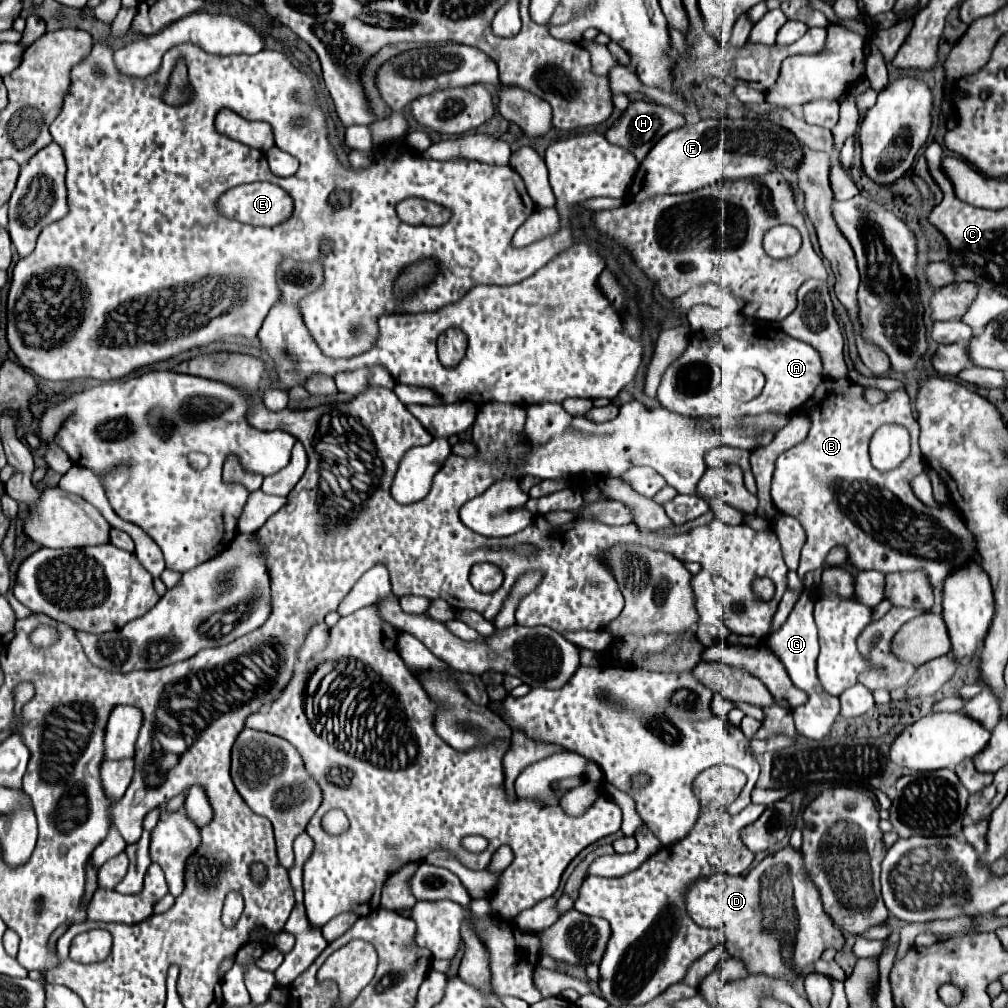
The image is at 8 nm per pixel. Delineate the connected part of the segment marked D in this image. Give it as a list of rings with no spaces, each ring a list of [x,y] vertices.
[[[791,847],[765,857],[747,875],[716,873],[709,879],[699,879],[689,889],[687,911],[697,925],[725,933],[725,949],[731,957],[743,959],[749,975],[769,975],[789,985],[795,983],[797,975],[805,975],[805,969],[827,947],[843,947],[841,929],[825,915],[817,889],[805,877],[801,853]]]

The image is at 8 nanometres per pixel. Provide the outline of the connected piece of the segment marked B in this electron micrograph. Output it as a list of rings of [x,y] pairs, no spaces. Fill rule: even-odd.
[[[841,379],[841,383],[827,383],[827,385],[823,383],[821,387],[817,387],[817,391],[801,409],[805,409],[805,413],[813,417],[813,427],[809,429],[809,435],[803,443],[791,447],[777,459],[771,485],[771,497],[777,509],[785,515],[797,517],[807,533],[807,541],[801,551],[801,563],[797,569],[801,581],[805,579],[807,571],[815,571],[825,565],[825,557],[835,545],[845,545],[849,549],[849,561],[863,571],[875,569],[881,573],[895,573],[895,571],[921,569],[931,581],[931,585],[943,585],[951,573],[967,567],[969,563],[979,561],[977,541],[973,533],[965,527],[963,519],[955,515],[947,505],[927,507],[925,503],[919,501],[919,497],[911,489],[913,477],[917,477],[925,469],[923,467],[925,459],[919,449],[921,429],[917,419],[913,419],[911,401],[905,391],[893,391],[887,395],[885,403],[869,405],[863,399],[863,391],[857,383]],[[883,423],[903,425],[911,433],[911,455],[903,461],[901,467],[887,473],[877,471],[871,465],[867,453],[871,435]]]

